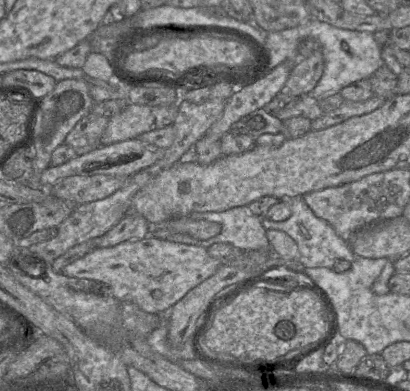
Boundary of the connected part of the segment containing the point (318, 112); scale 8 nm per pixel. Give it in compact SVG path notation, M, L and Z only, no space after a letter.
M279 93L263 109L282 121L297 116L306 117L312 121L323 115L319 100L311 94L290 97Z

